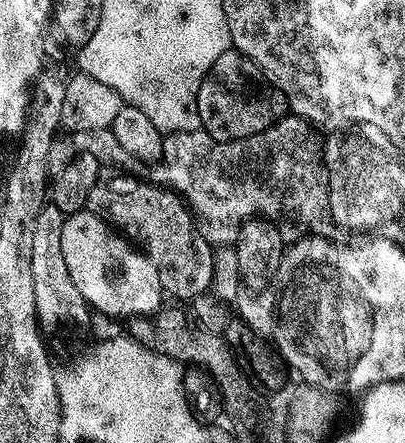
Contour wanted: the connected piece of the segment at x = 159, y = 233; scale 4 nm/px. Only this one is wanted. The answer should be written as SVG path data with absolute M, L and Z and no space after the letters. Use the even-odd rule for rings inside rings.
M125 171L114 174L114 177L102 176L91 187L87 209L149 257L170 298L178 297L185 301L181 303L189 303L195 297L206 296L212 287L215 249L199 228L193 210L171 189Z

